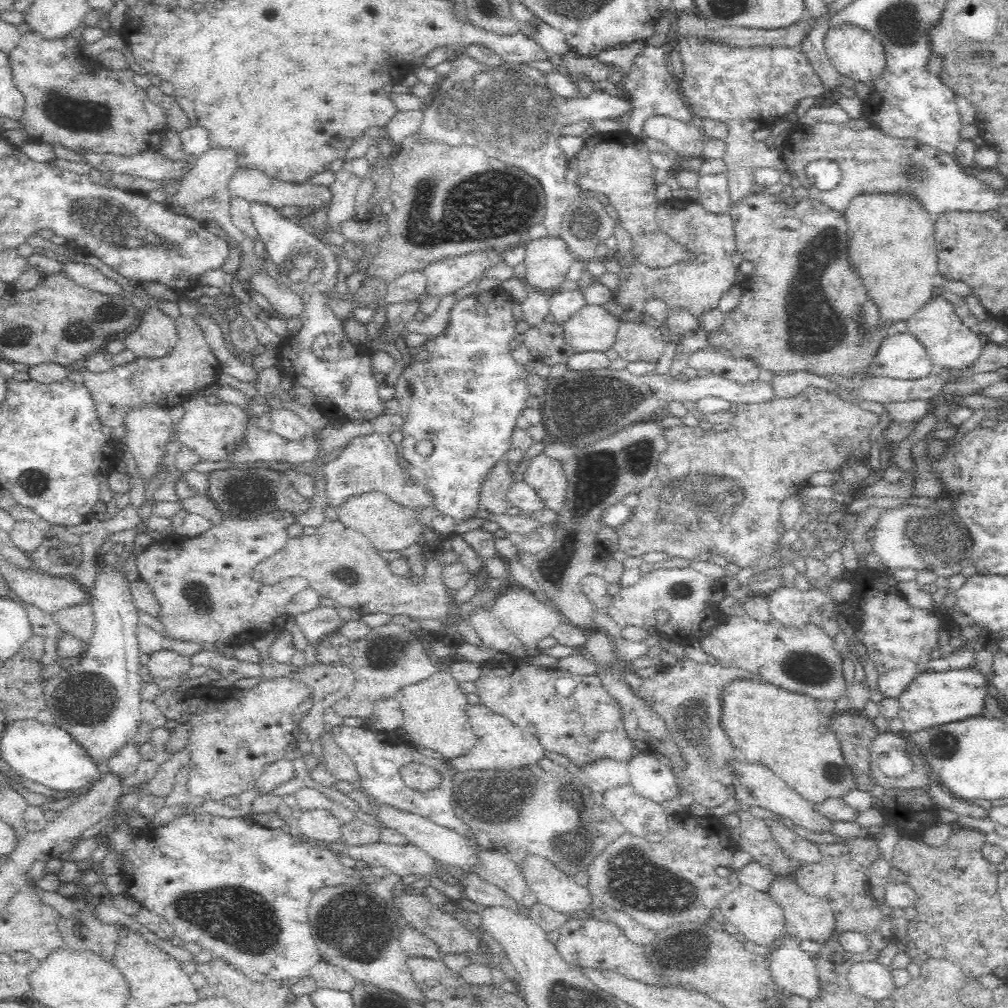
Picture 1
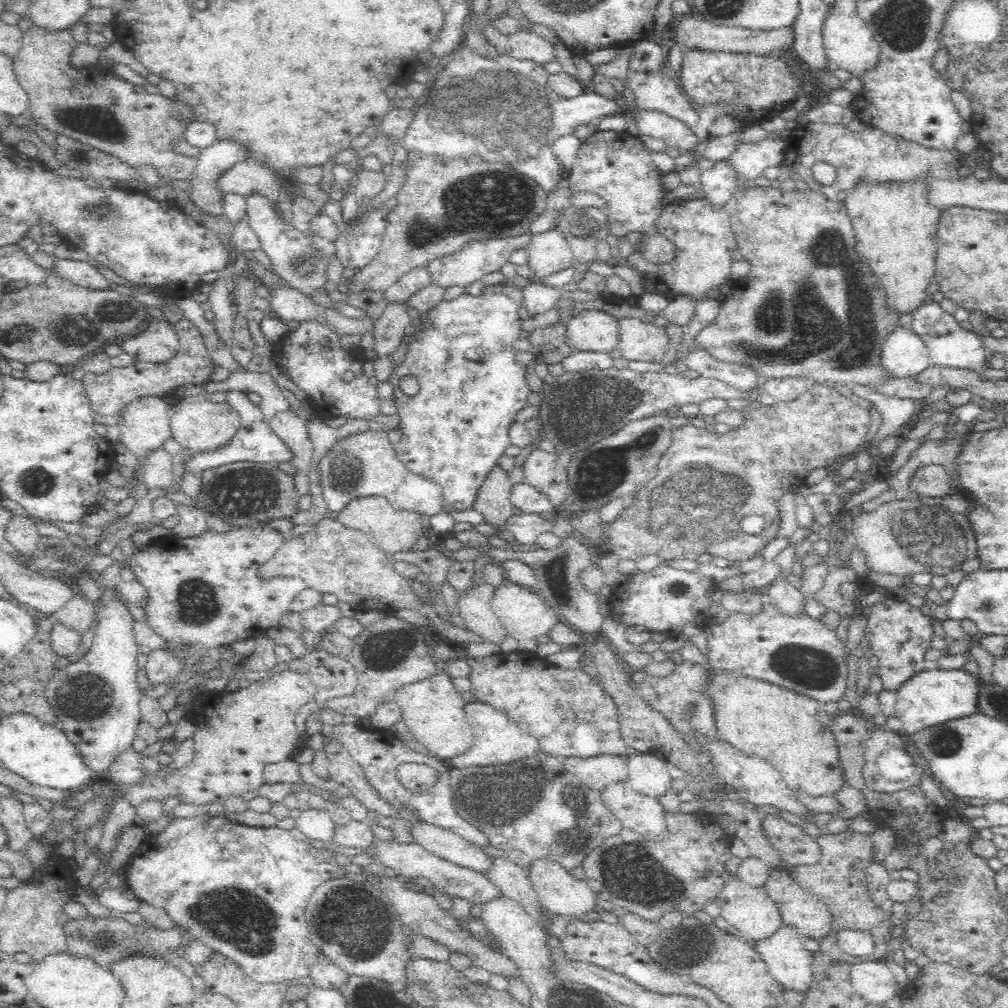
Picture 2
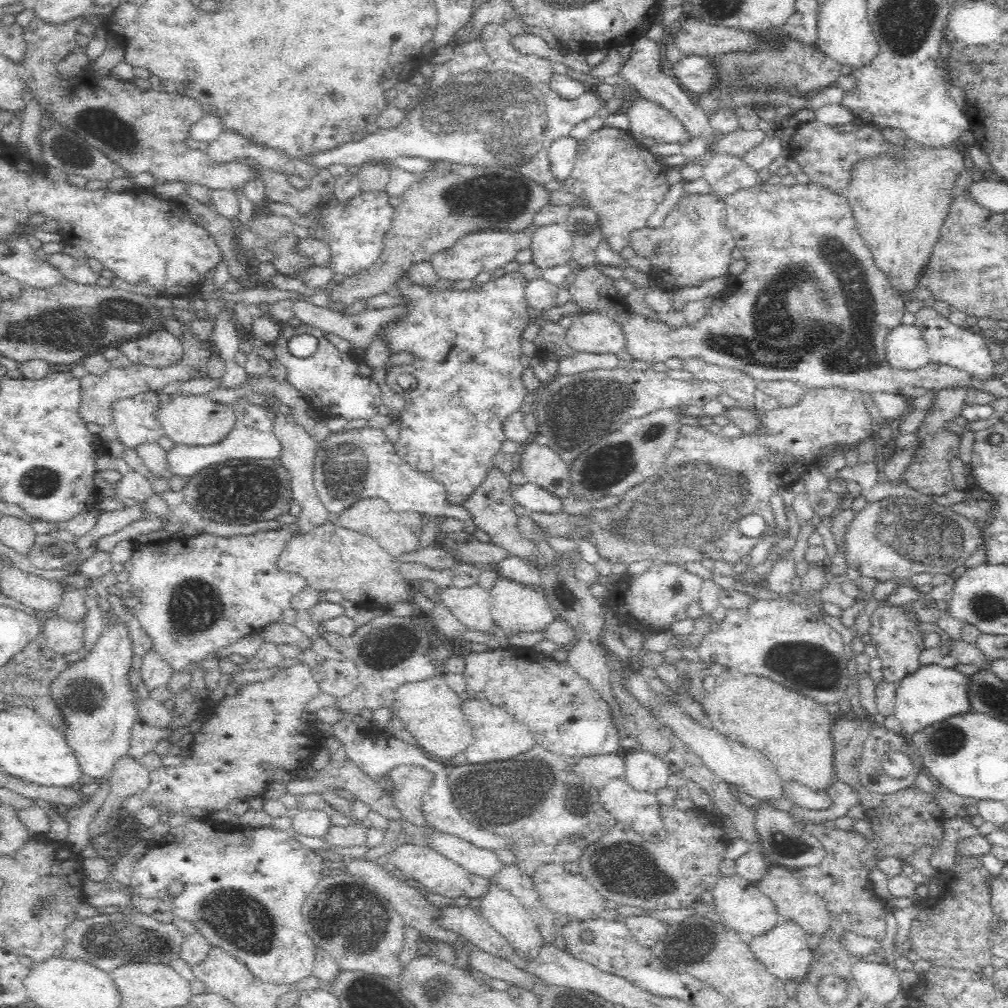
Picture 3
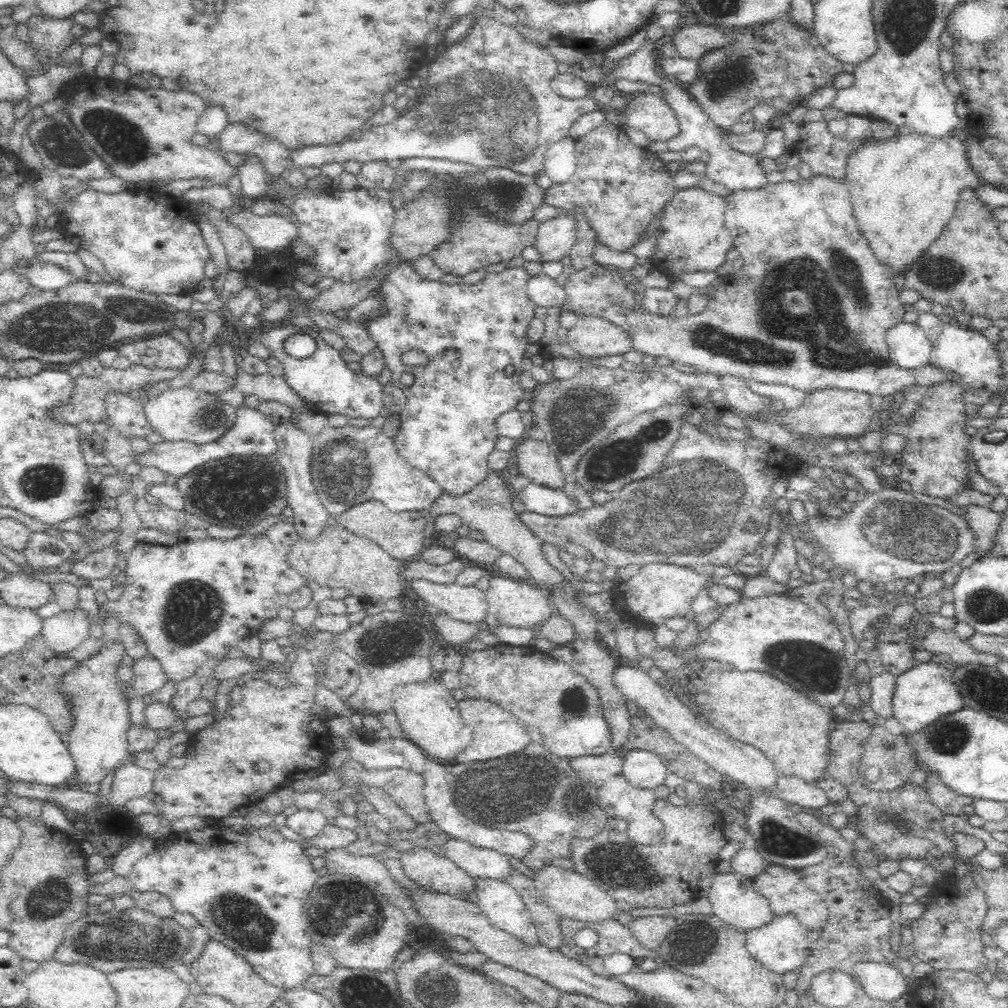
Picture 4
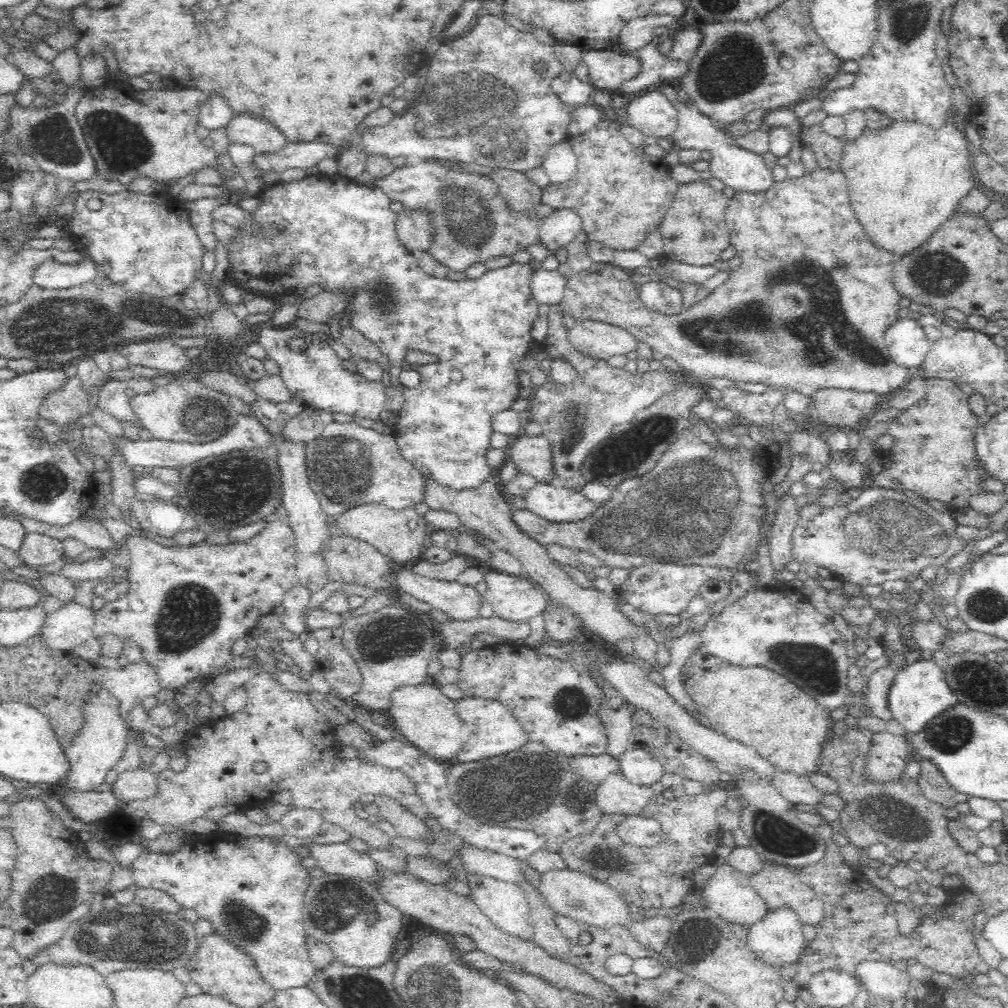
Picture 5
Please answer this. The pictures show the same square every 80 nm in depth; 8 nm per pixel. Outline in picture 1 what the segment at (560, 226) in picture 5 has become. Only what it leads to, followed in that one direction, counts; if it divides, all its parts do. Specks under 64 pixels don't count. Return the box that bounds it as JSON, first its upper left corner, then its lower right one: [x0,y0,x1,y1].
[524,235,575,298]

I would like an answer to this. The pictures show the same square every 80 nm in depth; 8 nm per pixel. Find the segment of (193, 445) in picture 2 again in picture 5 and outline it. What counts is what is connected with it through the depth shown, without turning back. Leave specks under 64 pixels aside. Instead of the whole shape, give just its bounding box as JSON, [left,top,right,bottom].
[130,379,238,443]

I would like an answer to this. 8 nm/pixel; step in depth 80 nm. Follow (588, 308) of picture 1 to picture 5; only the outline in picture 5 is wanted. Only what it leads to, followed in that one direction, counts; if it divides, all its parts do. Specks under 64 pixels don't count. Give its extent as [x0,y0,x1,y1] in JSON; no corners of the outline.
[567,320,637,360]

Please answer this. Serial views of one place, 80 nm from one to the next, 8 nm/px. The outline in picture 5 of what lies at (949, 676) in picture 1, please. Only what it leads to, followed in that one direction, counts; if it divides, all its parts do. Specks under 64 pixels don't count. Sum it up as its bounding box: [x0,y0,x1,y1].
[888,660,958,734]

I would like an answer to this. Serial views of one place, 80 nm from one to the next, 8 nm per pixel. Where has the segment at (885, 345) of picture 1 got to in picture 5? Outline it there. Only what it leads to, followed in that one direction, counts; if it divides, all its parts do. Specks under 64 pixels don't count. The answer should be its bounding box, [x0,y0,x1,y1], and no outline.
[885,317,930,371]

